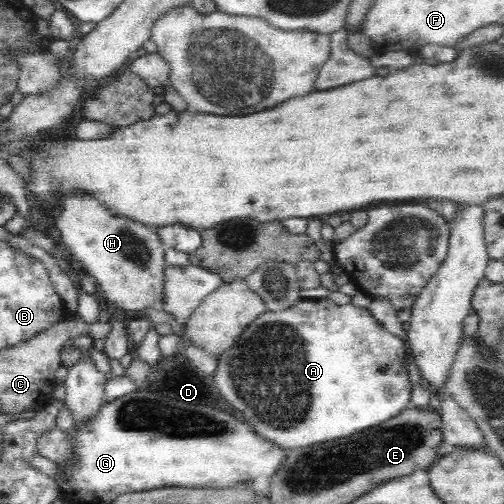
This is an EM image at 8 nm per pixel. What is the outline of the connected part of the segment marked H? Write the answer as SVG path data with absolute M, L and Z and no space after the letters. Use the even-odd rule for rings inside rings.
M86 193L70 195L62 206L56 221L62 242L87 270L87 274L94 276L95 286L100 289L104 302L132 312L163 308L168 263L159 235L140 223L114 217L100 201L88 197Z

